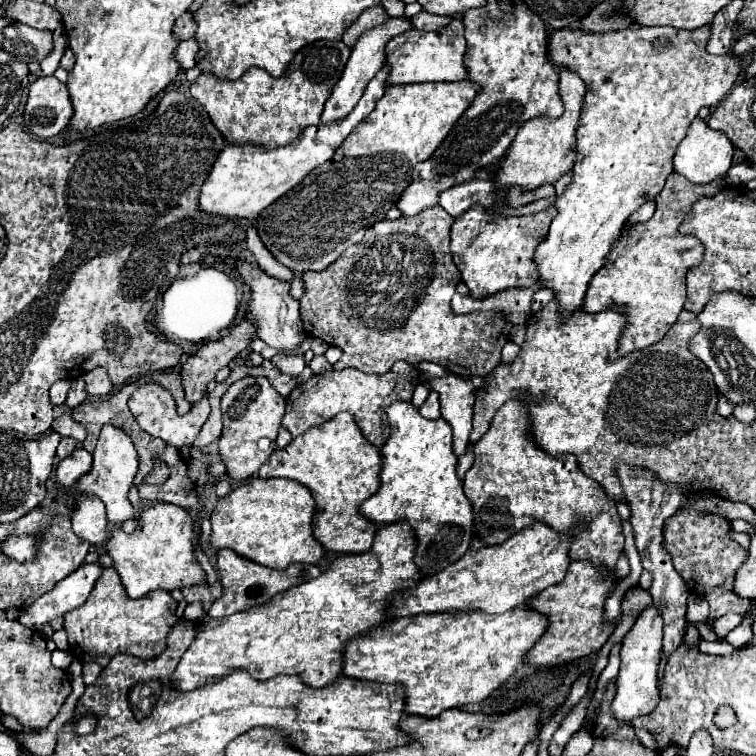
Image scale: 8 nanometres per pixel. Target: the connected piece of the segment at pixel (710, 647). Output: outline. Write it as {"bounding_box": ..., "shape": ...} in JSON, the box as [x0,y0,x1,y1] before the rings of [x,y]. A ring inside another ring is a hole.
{"bounding_box":[698,639,750,655],"shape":[[[725,639],[713,642],[702,640],[702,642],[698,645],[698,649],[701,652],[712,655],[730,655],[740,650],[746,650],[746,648],[750,648],[750,644],[746,644],[746,646],[742,646],[740,648],[735,648]]]}

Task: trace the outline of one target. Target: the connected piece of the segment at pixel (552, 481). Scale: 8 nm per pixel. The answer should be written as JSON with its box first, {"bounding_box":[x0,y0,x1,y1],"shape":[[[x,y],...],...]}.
{"bounding_box":[464,398,624,570],"shape":[[[510,398],[506,404],[498,408],[494,414],[488,432],[474,444],[474,464],[464,476],[464,490],[474,502],[474,532],[484,544],[500,544],[510,534],[532,526],[534,522],[546,522],[558,532],[566,532],[578,522],[584,522],[584,530],[576,530],[574,534],[574,546],[570,550],[572,560],[594,560],[600,570],[612,570],[618,560],[618,552],[624,548],[624,534],[620,526],[620,516],[616,512],[614,500],[608,498],[608,494],[602,490],[598,482],[592,478],[586,478],[578,470],[578,462],[574,454],[558,454],[552,456],[544,452],[534,438],[530,436],[530,412],[526,410],[526,402],[522,398]]]}

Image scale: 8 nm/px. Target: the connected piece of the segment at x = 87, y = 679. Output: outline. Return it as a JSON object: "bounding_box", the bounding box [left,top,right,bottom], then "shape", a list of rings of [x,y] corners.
{"bounding_box":[83,662,102,685],"shape":[[[87,662],[83,665],[83,679],[84,682],[87,685],[92,684],[97,677],[99,676],[100,672],[102,671],[102,667],[99,664],[96,664],[96,662]]]}

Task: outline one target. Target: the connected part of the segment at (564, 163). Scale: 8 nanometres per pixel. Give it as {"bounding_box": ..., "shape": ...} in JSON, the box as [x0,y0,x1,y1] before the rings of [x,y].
{"bounding_box":[496,66,586,190],"shape":[[[558,66],[560,74],[560,96],[564,100],[564,114],[560,118],[548,118],[548,116],[536,116],[528,120],[516,134],[514,142],[510,144],[506,164],[502,164],[502,170],[498,172],[496,182],[500,186],[522,186],[526,190],[538,188],[542,184],[552,184],[562,174],[570,172],[572,166],[578,160],[576,154],[576,126],[580,122],[582,104],[586,96],[586,84],[578,74],[574,74],[566,66]]]}

